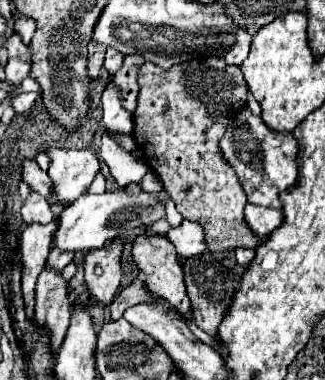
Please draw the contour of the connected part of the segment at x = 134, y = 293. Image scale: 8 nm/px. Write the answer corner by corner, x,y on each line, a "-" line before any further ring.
137,278
137,280
135,280
133,284
129,284
121,294
117,294
117,298
111,302
111,306
109,306
109,310
111,310
111,320
119,320
129,306
135,306
135,304
139,304
139,302
143,302
143,300
153,300
153,302
157,302
157,298
153,298
153,296
147,292
145,284

